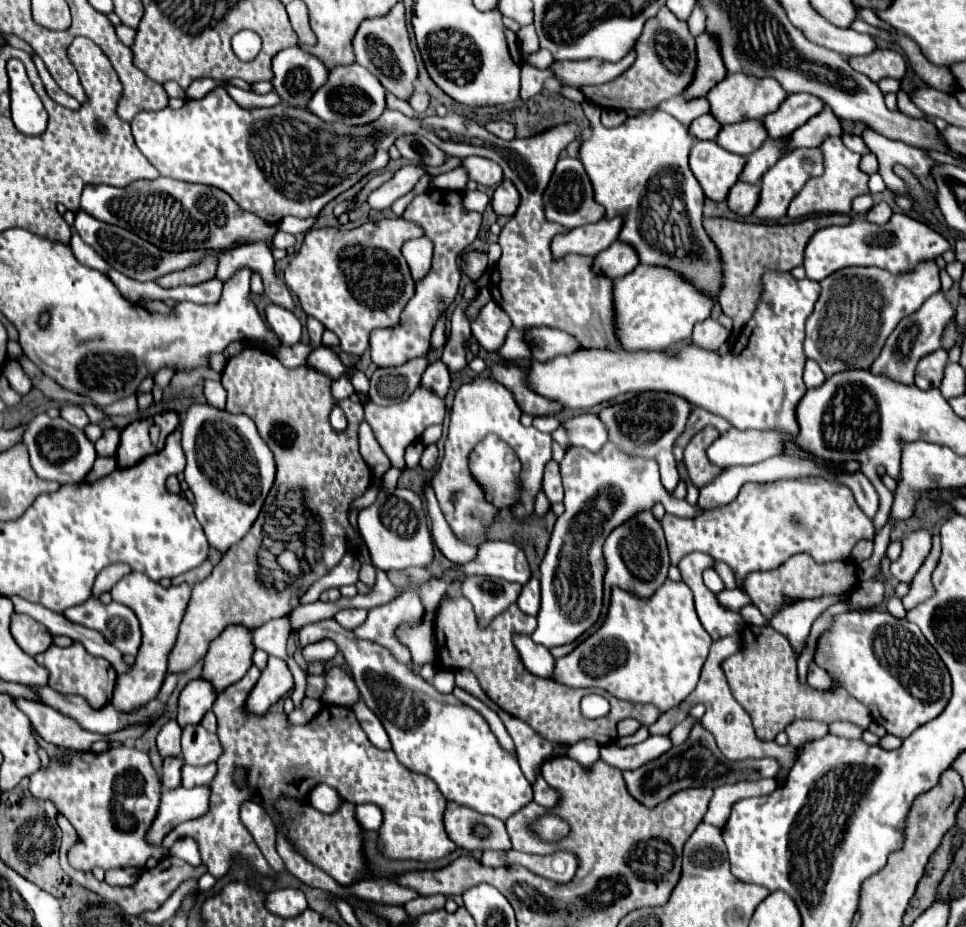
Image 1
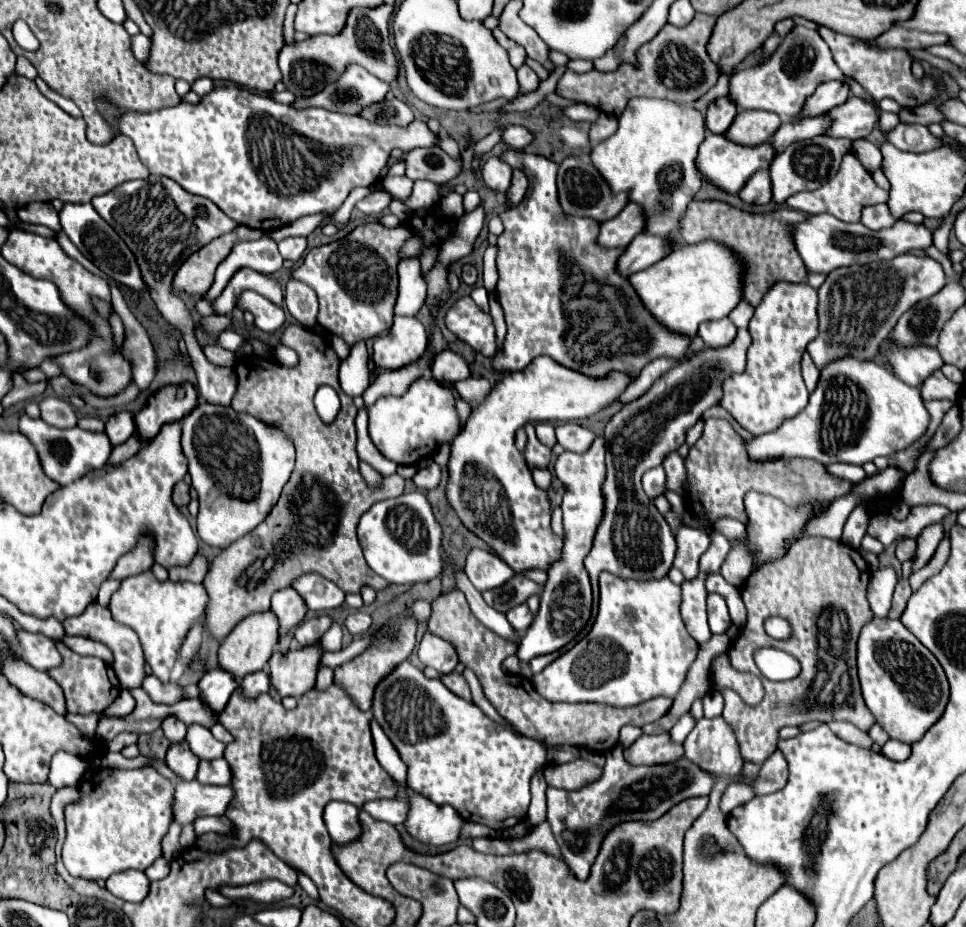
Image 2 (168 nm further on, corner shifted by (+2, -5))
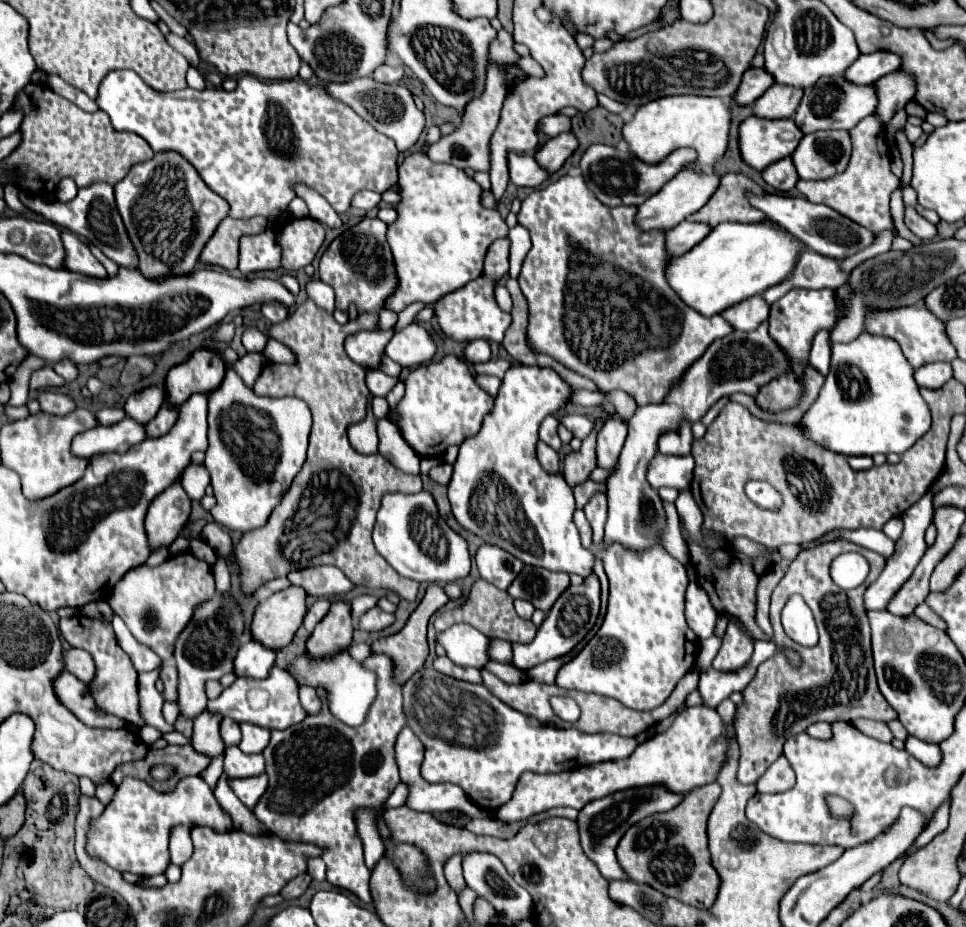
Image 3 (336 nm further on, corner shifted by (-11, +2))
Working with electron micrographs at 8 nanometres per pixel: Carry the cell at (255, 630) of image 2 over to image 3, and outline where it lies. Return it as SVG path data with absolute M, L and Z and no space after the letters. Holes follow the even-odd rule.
M289 586L287 590L275 592L257 604L253 622L251 622L251 638L261 640L267 648L285 648L291 644L297 628L303 622L307 612L305 606L307 594L303 588Z

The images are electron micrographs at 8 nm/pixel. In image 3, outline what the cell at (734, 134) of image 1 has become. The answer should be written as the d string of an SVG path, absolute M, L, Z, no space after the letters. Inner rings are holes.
M773 84L765 90L765 94L753 104L753 114L767 118L767 120L785 120L793 118L797 104L801 100L801 90Z

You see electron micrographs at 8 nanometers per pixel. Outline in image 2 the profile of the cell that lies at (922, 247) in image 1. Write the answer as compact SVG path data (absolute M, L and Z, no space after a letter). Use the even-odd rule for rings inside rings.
M808 215L804 221L792 227L792 241L810 273L830 273L844 265L864 265L880 259L894 259L900 253L926 249L932 245L932 233L924 225L914 225L898 219L892 227L882 231L870 231L862 223L844 223L832 215Z

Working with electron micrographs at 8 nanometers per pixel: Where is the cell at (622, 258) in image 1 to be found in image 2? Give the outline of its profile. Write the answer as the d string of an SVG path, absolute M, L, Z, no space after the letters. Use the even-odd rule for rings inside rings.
M640 233L624 251L624 255L618 259L618 271L626 277L632 273L638 273L646 267L652 267L660 259L672 253L674 247L668 247L668 239L662 239L658 235Z

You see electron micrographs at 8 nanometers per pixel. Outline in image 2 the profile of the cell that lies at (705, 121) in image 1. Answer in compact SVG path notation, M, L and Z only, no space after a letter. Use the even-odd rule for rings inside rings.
M726 95L726 97L718 97L714 101L710 101L708 109L706 109L706 127L712 133L726 133L730 123L734 121L738 109L736 103Z

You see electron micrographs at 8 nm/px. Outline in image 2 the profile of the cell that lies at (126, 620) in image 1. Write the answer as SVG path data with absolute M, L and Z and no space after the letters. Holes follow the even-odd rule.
M90 603L82 615L76 615L76 617L68 617L64 623L64 631L66 635L80 635L80 637L88 637L88 639L94 639L94 641L102 641L106 643L110 649L114 649L114 671L116 671L116 677L120 679L122 683L122 689L134 689L134 687L140 687L144 677L146 677L146 671L144 671L144 655L142 655L142 649L140 649L140 641L136 639L136 633L130 631L130 627L120 627L118 623L114 623L110 611L98 603Z

